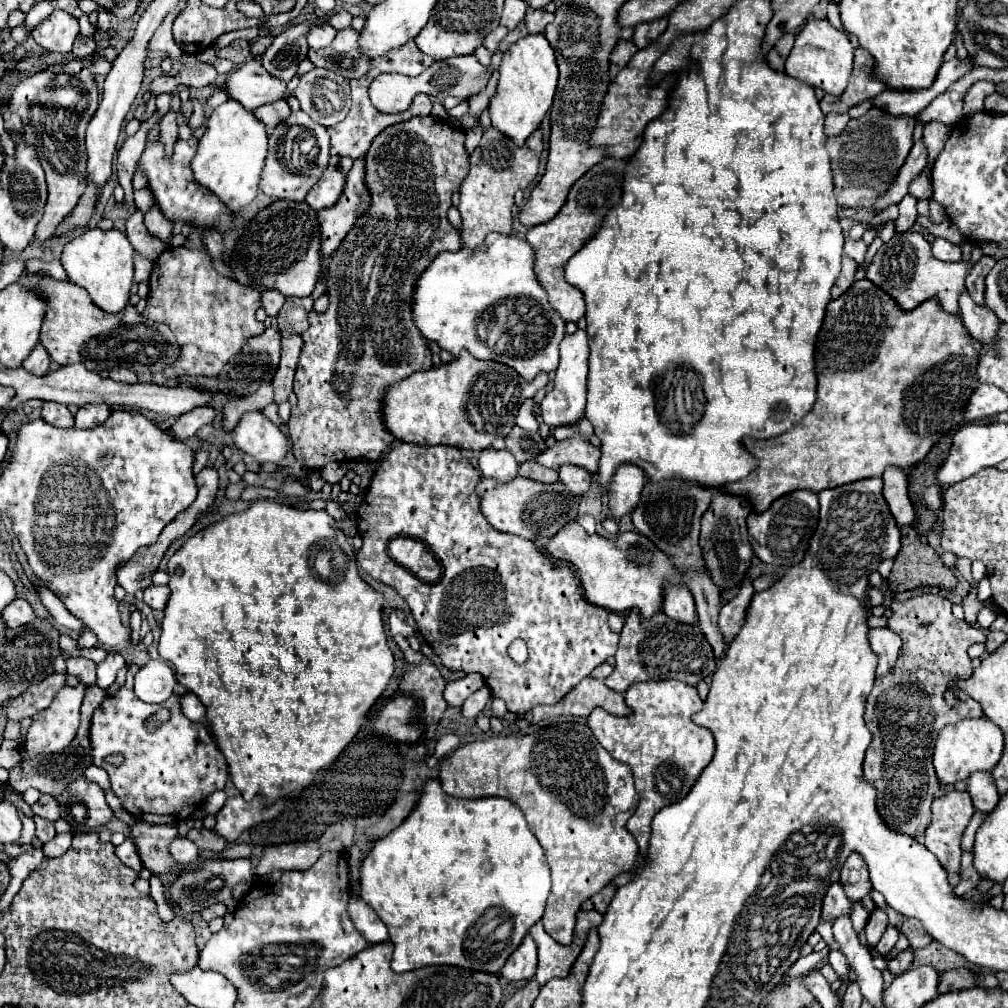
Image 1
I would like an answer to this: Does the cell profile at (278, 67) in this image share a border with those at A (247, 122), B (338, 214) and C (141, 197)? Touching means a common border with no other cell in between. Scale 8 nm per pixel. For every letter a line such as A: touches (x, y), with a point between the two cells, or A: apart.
A: apart
B: apart
C: apart

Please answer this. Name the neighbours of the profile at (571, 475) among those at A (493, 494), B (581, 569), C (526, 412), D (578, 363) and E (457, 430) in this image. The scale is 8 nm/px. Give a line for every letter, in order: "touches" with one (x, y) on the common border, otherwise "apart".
A: touches (568, 488)
B: apart
C: apart
D: apart
E: apart

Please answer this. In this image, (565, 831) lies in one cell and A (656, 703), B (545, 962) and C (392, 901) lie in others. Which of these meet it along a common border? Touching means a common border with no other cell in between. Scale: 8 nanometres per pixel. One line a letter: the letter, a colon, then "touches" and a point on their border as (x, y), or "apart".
A: touches (633, 784)
B: touches (552, 937)
C: touches (526, 823)

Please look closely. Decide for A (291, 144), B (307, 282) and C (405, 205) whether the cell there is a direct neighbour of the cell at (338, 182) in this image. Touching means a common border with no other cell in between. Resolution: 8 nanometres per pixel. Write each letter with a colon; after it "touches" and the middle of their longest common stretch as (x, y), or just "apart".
A: touches (314, 183)
B: touches (309, 205)
C: apart

